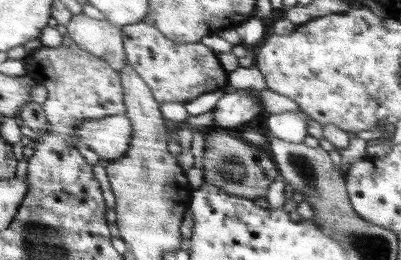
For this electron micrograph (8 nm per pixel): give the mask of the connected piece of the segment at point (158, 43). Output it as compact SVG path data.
M144 20L138 24L126 25L121 30L127 62L145 81L160 105L166 101L185 104L203 93L224 90L226 87L226 71L218 62L216 54L201 42L178 44Z

